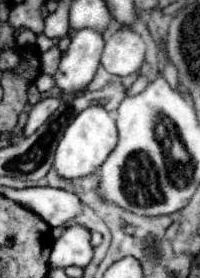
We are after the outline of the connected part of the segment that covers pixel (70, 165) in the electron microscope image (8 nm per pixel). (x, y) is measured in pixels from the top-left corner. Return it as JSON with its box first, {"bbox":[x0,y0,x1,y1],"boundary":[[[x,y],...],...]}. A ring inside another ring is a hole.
{"bbox":[54,105,118,179],"boundary":[[[100,105],[86,107],[66,127],[66,133],[64,133],[64,137],[62,137],[62,141],[60,141],[58,149],[56,149],[54,169],[64,179],[76,179],[76,177],[90,175],[90,173],[94,173],[94,169],[98,169],[106,161],[106,157],[112,153],[116,143],[118,143],[118,131],[116,131],[116,121],[112,117],[112,113],[108,113]]]}

